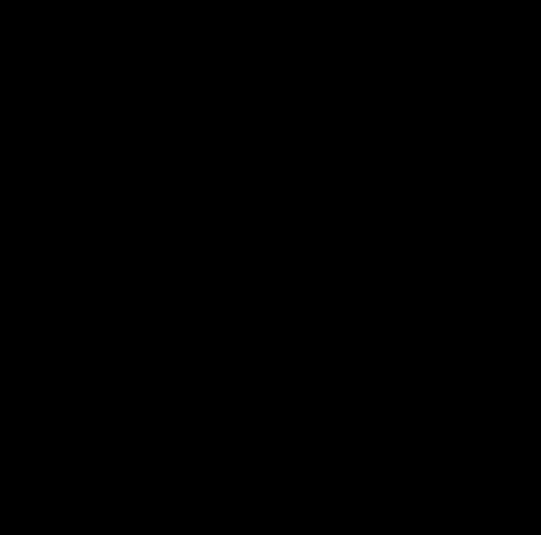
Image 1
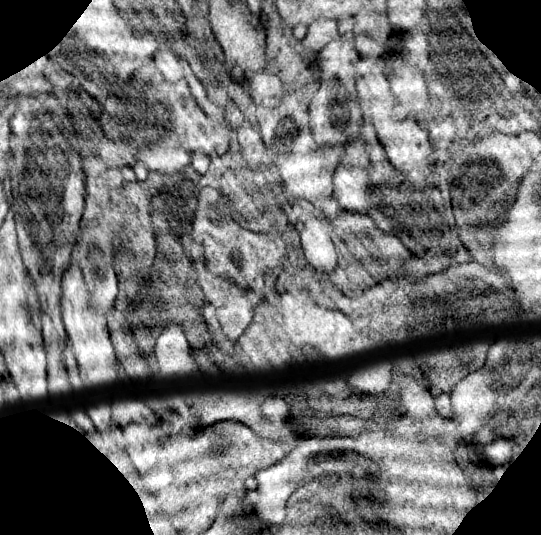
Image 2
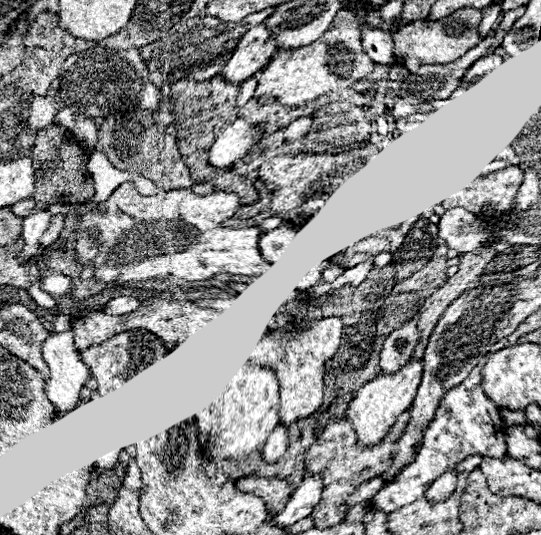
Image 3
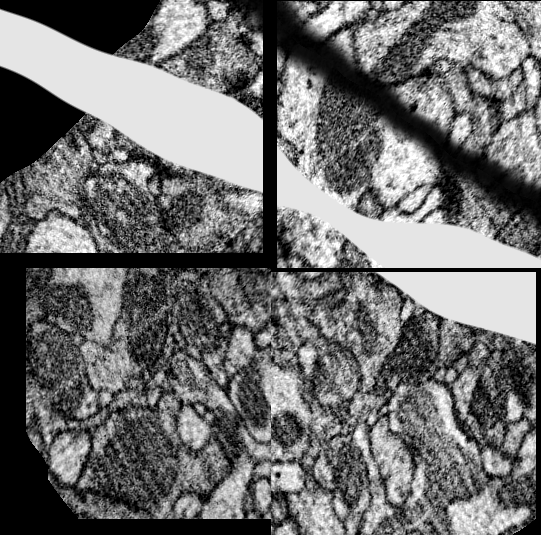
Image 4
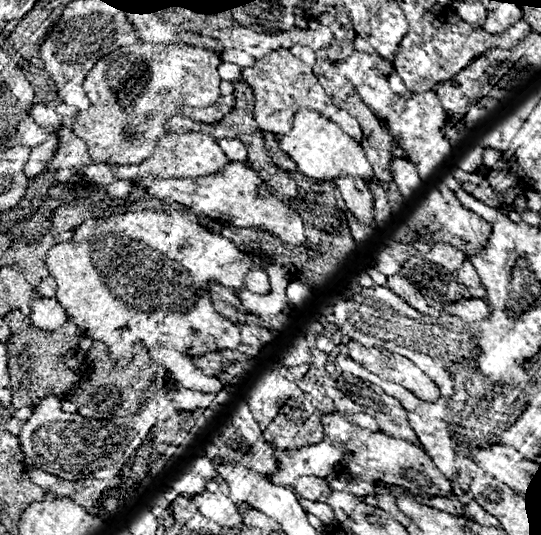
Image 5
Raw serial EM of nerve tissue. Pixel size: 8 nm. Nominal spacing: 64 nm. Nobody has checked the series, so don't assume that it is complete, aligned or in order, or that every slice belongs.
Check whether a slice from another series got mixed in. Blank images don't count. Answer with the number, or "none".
none

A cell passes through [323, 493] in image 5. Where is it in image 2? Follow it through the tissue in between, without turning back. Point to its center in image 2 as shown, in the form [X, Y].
[345, 33]

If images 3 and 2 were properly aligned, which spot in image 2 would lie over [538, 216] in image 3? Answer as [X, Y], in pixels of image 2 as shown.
[115, 73]

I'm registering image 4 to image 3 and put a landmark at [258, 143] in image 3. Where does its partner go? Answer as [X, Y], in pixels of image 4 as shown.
[286, 334]

